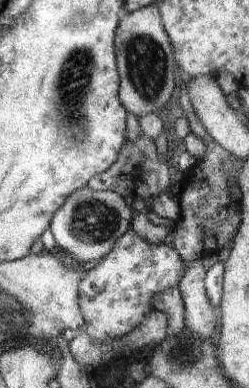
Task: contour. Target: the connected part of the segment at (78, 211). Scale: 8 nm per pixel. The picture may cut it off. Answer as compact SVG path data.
M87 185L66 198L63 206L52 216L49 230L53 233L56 245L78 262L100 260L131 229L132 215L130 206L117 193L94 191Z

